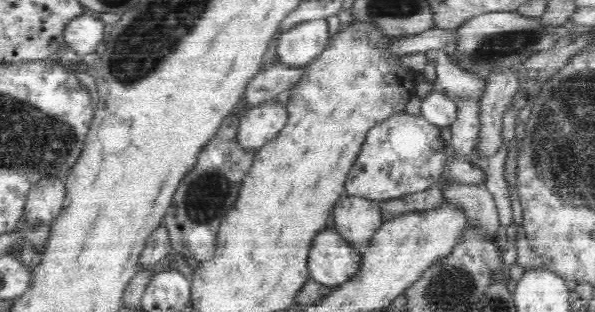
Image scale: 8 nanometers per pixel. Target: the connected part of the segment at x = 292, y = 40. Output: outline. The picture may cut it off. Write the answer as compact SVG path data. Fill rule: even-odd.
M313 19L281 33L273 45L280 64L303 67L322 54L330 38L326 19Z

